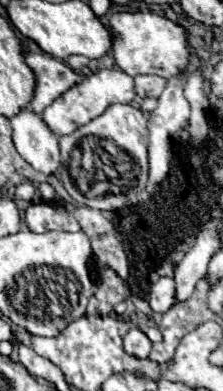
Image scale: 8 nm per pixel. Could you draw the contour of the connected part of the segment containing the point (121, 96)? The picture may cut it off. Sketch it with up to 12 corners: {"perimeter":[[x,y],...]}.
{"perimeter":[[119,68],[85,74],[41,114],[59,136],[113,104],[135,82]]}

